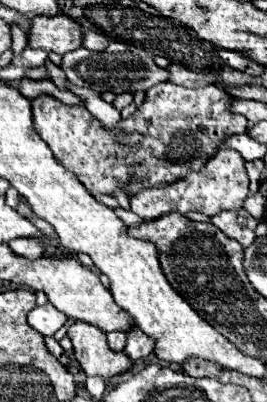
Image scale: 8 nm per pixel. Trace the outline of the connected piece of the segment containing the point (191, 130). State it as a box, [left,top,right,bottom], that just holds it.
[31,83,241,197]

